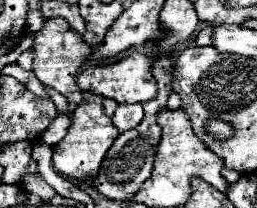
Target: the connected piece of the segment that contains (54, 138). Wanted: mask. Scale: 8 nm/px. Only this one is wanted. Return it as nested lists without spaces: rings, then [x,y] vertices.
[[[69,107],[69,113],[59,113],[59,117],[45,129],[45,133],[43,133],[41,139],[47,145],[57,145],[67,135],[69,125],[71,125],[71,107]]]

